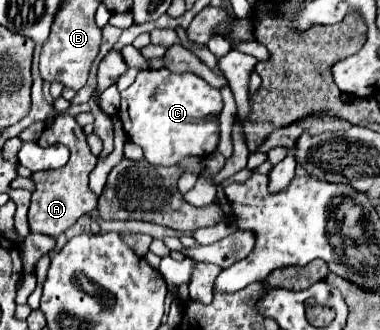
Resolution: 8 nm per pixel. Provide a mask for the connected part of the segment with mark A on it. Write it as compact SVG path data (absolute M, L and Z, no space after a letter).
M59 113L55 117L55 123L51 127L47 127L37 141L41 147L52 144L52 142L67 145L71 151L71 157L69 157L69 163L61 169L39 171L39 173L31 175L31 179L35 181L35 191L33 191L31 207L29 207L29 227L31 227L31 233L59 237L71 225L75 225L81 215L91 213L97 207L97 195L89 189L89 183L87 183L89 173L93 171L97 159L95 159L95 155L91 155L91 149L85 141L85 135L83 135L83 131L77 125L73 115Z

